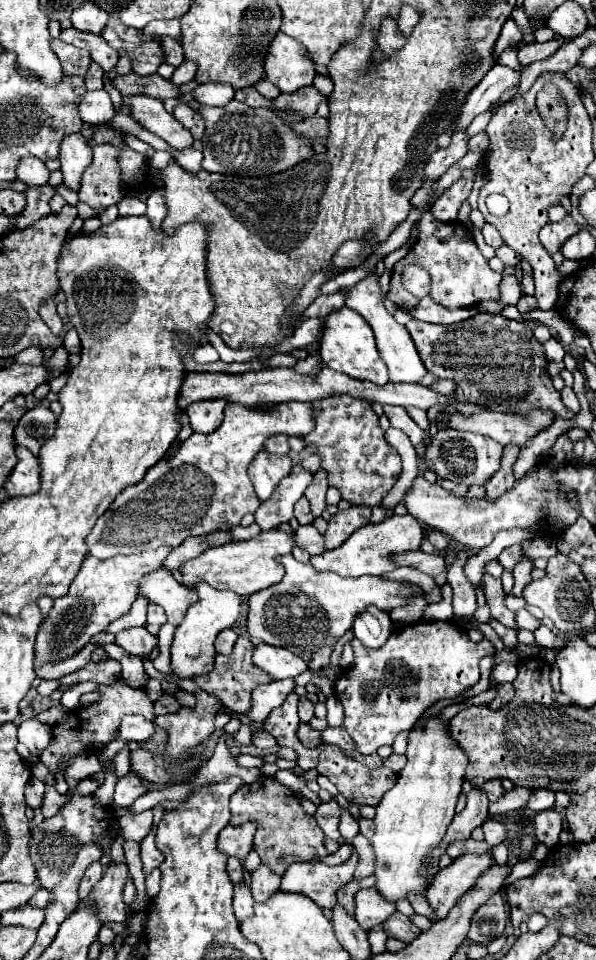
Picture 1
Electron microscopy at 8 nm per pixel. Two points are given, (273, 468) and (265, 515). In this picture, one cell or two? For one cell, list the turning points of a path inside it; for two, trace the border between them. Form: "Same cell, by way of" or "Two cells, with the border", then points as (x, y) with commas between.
Two cells, with the border (262, 502), (271, 497), (279, 481), (288, 477), (292, 469)

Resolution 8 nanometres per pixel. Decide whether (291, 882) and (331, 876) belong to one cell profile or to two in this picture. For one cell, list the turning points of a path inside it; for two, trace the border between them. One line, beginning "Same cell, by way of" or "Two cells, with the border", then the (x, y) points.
Same cell, by way of (312, 880)

